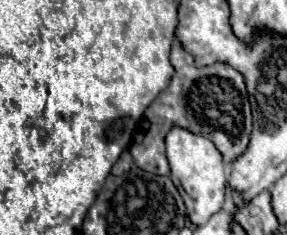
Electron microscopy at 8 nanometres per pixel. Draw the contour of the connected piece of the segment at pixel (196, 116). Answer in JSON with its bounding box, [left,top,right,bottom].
[130,40,252,176]

